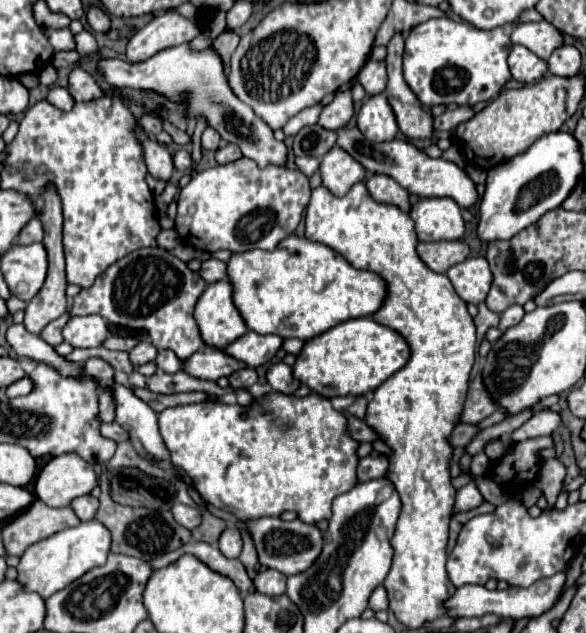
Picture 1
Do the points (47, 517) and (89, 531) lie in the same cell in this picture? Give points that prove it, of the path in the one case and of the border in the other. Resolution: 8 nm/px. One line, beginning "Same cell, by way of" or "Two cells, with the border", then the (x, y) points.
Two cells, with the border (21, 558), (31, 545), (43, 541), (43, 539), (63, 531), (63, 529), (76, 527), (82, 522)

